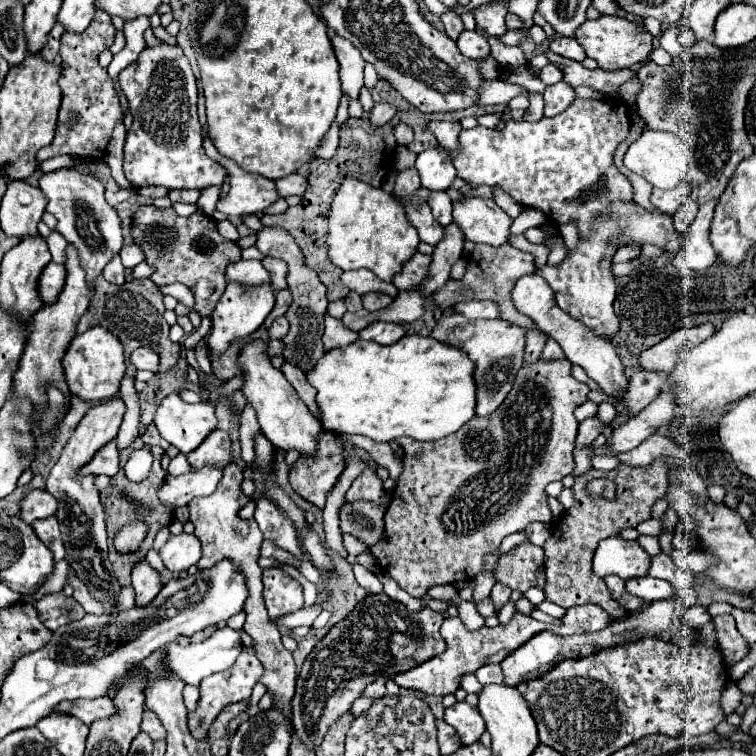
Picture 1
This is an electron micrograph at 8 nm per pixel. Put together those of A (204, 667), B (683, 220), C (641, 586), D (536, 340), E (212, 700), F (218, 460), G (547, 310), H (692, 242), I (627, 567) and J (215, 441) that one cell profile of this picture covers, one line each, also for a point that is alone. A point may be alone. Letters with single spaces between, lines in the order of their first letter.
A
B
C
D
E
F J
G
H
I

